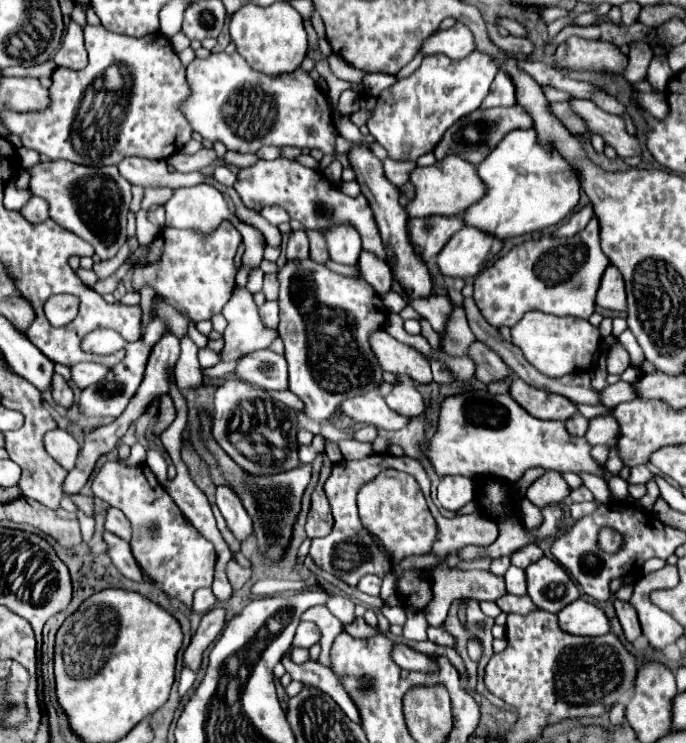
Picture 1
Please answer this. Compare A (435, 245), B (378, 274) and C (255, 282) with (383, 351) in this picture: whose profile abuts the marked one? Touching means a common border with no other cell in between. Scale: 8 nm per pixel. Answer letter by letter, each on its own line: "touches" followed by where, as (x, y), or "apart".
A: apart
B: apart
C: apart

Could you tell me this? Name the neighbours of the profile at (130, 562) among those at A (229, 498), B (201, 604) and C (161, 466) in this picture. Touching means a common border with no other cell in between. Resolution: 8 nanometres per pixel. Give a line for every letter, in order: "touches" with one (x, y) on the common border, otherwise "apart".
A: apart
B: apart
C: apart

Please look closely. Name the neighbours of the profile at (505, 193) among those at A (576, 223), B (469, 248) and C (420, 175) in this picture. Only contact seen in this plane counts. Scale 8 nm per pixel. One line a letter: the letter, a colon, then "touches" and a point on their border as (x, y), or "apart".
A: touches (566, 217)
B: touches (483, 232)
C: touches (483, 194)

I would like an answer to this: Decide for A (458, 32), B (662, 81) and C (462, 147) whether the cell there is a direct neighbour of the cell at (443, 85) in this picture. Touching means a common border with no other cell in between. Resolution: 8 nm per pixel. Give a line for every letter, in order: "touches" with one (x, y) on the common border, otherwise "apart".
A: touches (449, 57)
B: apart
C: touches (453, 124)

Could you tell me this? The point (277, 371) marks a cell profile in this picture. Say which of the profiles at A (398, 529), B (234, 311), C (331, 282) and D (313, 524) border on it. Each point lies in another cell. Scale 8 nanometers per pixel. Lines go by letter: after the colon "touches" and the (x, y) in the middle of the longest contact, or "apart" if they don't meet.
A: apart
B: touches (252, 351)
C: touches (287, 370)
D: apart

